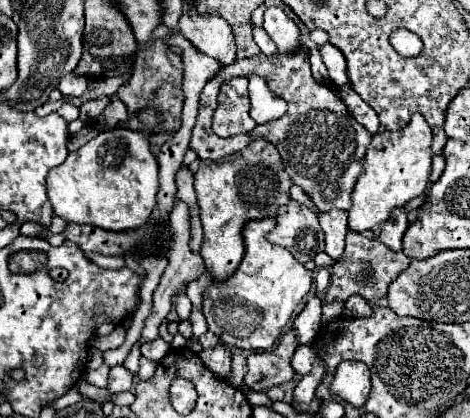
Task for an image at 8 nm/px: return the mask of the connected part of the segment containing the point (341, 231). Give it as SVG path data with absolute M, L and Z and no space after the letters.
M329 210L319 212L319 224L325 234L325 252L339 260L345 248L345 236L347 236L347 212L345 210Z

